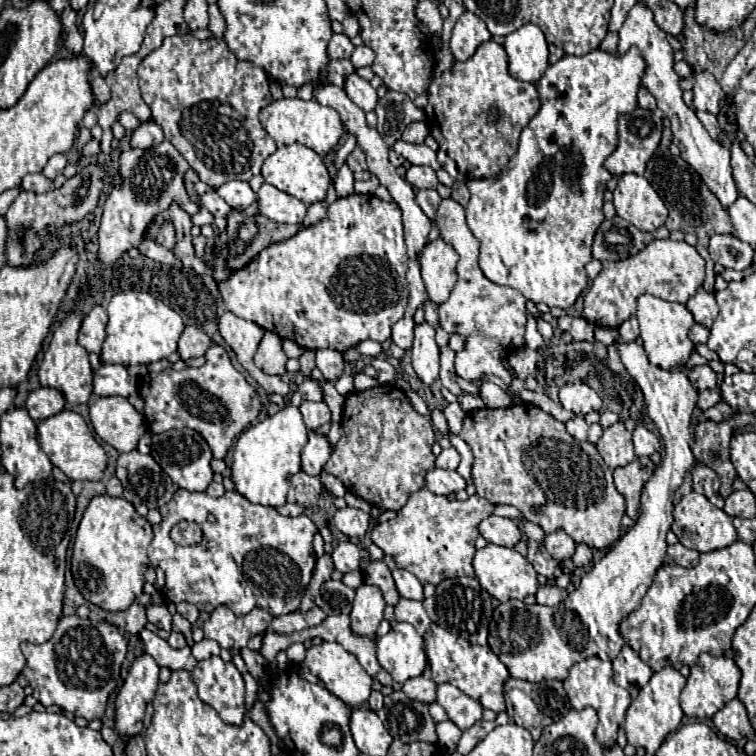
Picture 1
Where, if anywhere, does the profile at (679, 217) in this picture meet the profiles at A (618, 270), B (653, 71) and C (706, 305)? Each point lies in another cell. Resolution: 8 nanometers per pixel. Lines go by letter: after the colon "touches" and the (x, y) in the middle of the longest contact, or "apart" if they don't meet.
A: touches (704, 264)
B: touches (703, 181)
C: touches (707, 291)

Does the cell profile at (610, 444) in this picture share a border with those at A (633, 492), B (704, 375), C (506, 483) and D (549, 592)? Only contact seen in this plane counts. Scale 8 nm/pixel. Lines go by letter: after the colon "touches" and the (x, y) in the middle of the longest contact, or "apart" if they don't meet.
A: touches (625, 465)
B: apart
C: touches (603, 458)
D: apart

